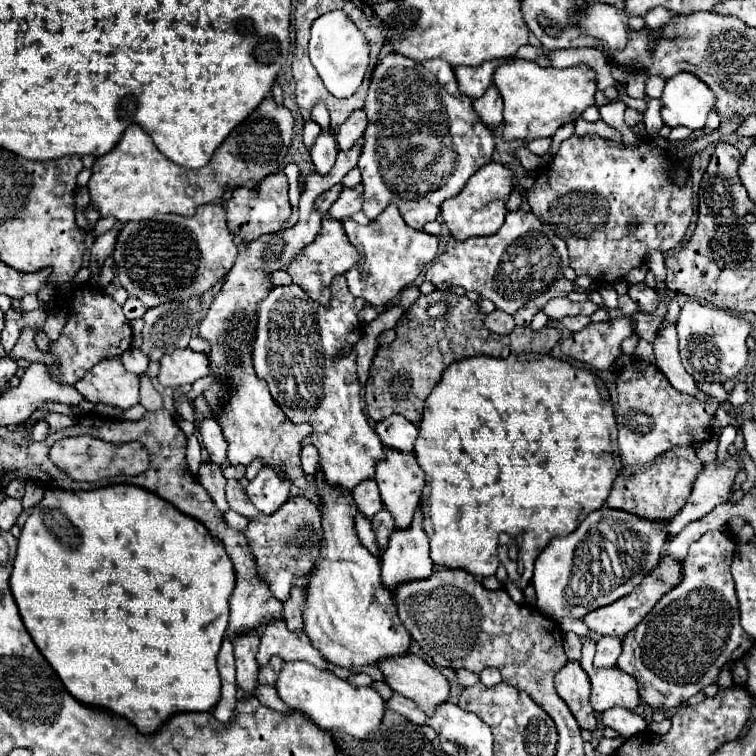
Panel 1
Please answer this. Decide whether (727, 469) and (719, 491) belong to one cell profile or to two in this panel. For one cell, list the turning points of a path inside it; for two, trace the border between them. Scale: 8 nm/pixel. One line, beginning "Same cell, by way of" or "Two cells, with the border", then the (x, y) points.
Same cell, by way of (719, 480)

